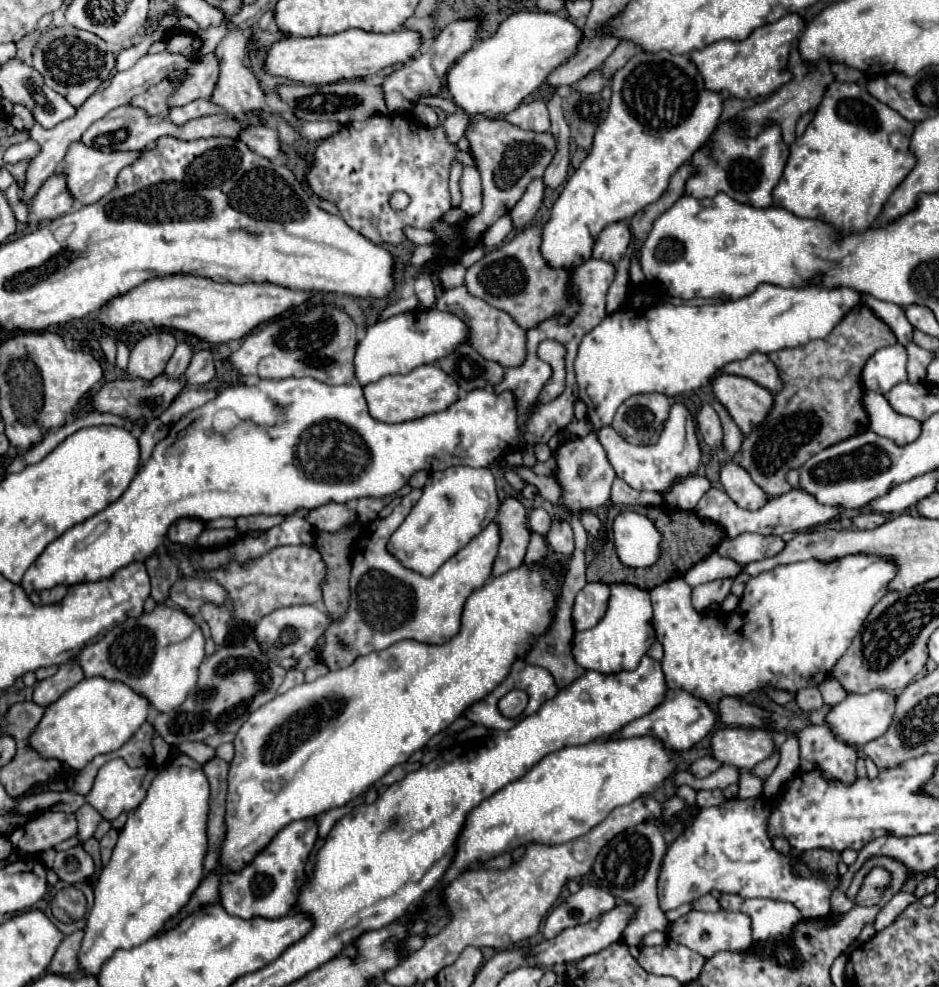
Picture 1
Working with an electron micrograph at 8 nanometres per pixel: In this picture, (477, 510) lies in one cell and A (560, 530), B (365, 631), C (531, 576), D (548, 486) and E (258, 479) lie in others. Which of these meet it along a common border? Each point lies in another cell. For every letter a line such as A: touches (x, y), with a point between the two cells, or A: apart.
A: apart
B: touches (410, 568)
C: apart
D: apart
E: touches (459, 465)

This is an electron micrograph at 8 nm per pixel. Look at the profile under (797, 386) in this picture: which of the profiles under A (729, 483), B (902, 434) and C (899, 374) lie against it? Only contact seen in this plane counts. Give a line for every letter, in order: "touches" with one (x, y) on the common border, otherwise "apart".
A: touches (753, 480)
B: touches (866, 409)
C: touches (868, 359)

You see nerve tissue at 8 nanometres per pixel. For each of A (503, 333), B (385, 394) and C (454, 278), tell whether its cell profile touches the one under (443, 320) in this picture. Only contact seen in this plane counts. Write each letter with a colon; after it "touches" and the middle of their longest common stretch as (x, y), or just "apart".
A: touches (456, 316)
B: touches (399, 373)
C: apart

